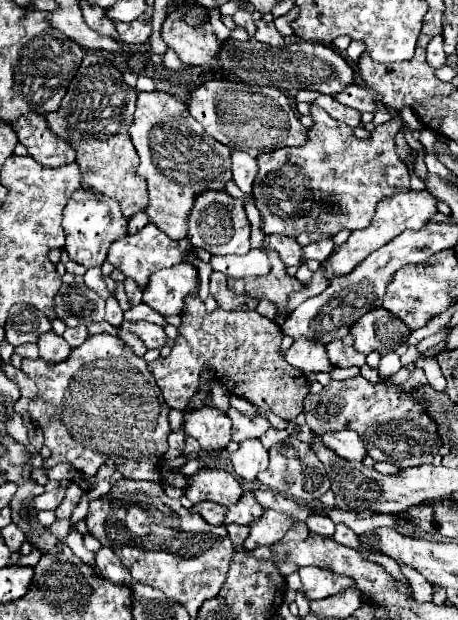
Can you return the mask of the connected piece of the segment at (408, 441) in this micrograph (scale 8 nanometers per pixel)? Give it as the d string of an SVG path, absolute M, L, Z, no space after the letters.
M414 370L404 386L386 388L384 384L370 384L366 378L356 376L350 380L332 380L320 394L308 394L304 398L306 422L316 434L354 430L366 440L368 456L376 462L392 462L400 468L432 464L442 442L436 424L426 416L424 406L414 402L408 394L398 394L400 388L412 390L424 384L426 376L422 370Z

